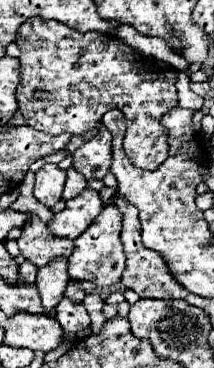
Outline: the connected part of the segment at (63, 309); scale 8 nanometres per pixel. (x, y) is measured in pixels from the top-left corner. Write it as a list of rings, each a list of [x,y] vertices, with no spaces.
[[[63,298],[57,304],[57,320],[59,320],[59,324],[63,326],[65,332],[73,332],[73,334],[89,328],[89,324],[91,324],[85,306],[75,304],[69,298]]]

